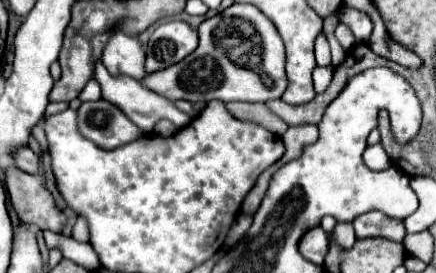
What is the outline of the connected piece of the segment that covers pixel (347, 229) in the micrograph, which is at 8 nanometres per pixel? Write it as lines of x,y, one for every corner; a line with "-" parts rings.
336,223
334,231
330,233
332,241
342,247
342,249
350,249
353,247
356,236
352,223

